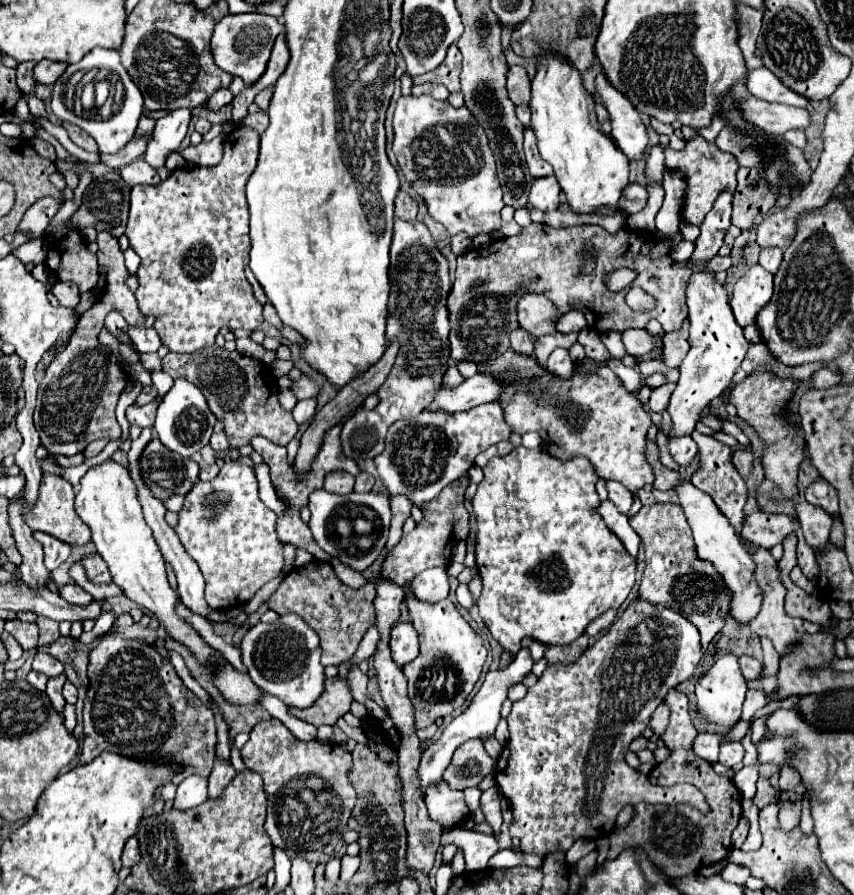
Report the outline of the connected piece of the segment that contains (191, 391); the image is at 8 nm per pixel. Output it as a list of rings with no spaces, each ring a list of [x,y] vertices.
[[[175,380],[173,388],[165,394],[163,402],[157,408],[157,418],[155,418],[155,432],[159,440],[173,452],[183,454],[185,458],[191,458],[191,454],[199,452],[205,444],[209,444],[209,438],[213,434],[215,426],[215,416],[207,408],[207,402],[197,386],[193,386],[187,380]]]

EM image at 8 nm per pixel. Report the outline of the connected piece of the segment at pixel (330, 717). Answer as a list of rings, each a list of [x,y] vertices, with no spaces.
[[[327,678],[325,680],[325,692],[323,696],[309,708],[305,710],[299,710],[299,708],[291,708],[291,714],[315,724],[315,726],[321,726],[321,724],[337,724],[337,720],[341,716],[345,716],[351,708],[351,702],[353,702],[353,696],[351,696],[351,688],[347,684],[345,678]]]

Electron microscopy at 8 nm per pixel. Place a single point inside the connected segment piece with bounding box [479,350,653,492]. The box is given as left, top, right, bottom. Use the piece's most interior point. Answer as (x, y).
(594, 416)

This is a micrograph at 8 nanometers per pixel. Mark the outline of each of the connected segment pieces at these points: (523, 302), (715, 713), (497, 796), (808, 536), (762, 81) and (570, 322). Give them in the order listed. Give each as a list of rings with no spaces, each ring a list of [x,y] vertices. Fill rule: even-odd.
[[[525,294],[517,302],[517,320],[533,336],[555,334],[555,324],[549,322],[555,306],[541,294]]]
[[[725,654],[721,656],[697,682],[695,686],[695,694],[697,694],[697,706],[699,706],[699,712],[715,722],[715,724],[721,724],[721,726],[733,726],[739,722],[741,718],[741,706],[743,706],[743,700],[745,700],[745,692],[747,692],[747,682],[741,674],[741,668],[739,668],[739,656],[735,654]]]
[[[498,786],[491,787],[481,795],[480,806],[486,821],[494,830],[494,836],[498,837],[503,823],[500,800],[503,793]]]
[[[797,502],[795,512],[803,526],[805,542],[813,550],[819,550],[819,552],[825,550],[825,546],[829,544],[829,532],[831,532],[833,518],[821,506],[813,506],[809,502]]]
[[[757,68],[751,70],[747,76],[747,92],[755,98],[767,100],[767,102],[779,102],[779,104],[791,104],[791,106],[799,106],[805,108],[807,106],[807,98],[803,98],[801,94],[789,90],[787,86],[781,84],[781,80],[775,78],[773,72],[765,70],[765,68]]]
[[[569,312],[569,314],[565,314],[565,318],[561,318],[557,322],[557,332],[561,332],[561,334],[579,332],[585,326],[587,326],[587,322],[585,322],[585,316],[581,312]]]

